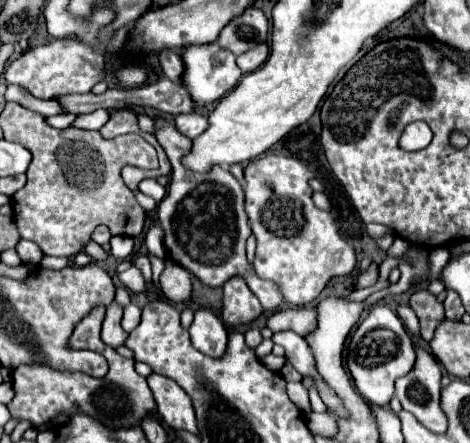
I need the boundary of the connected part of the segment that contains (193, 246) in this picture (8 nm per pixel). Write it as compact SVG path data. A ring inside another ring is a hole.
M156 118L154 136L166 150L172 164L168 194L158 204L156 212L156 218L164 230L166 256L210 288L222 288L232 276L240 276L246 280L252 294L256 294L264 310L274 312L280 308L284 304L284 296L278 284L258 278L246 258L246 238L252 232L244 212L244 190L240 182L226 168L212 168L212 172L204 174L188 172L182 164L182 158L190 152L192 140L182 136L168 120Z

